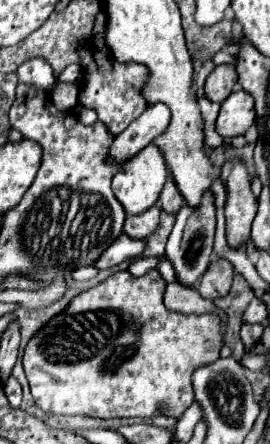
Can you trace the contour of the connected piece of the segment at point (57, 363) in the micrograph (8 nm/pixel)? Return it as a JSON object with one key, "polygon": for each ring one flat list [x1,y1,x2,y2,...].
{"polygon":[[156,269,148,271,142,277,132,277,128,271,116,271,96,287,90,287,82,293,78,293,70,305,52,317,26,345,24,349,24,373,30,383,32,397,36,405,42,411,48,413,60,413,60,415,86,415,86,417,96,417,96,419,130,419,130,417,154,417,158,415,158,409,164,407,164,413,168,417,182,417,182,413,192,405,194,395,192,395,192,373,208,363,214,363,220,357,222,349,222,325,220,317,216,313,204,313,204,315,182,315,182,313,172,313,164,307,162,303,162,293,164,293,166,281,160,277]]}

